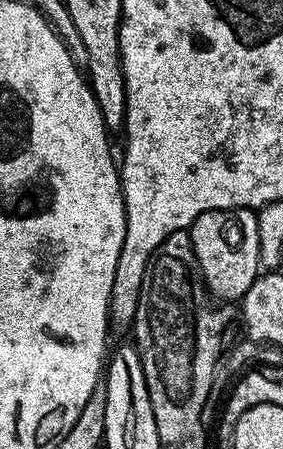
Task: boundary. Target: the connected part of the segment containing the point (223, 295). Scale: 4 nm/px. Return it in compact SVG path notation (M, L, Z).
M250 209L206 211L190 226L190 236L204 286L213 298L220 303L236 303L244 298L250 283L262 272L256 213Z

